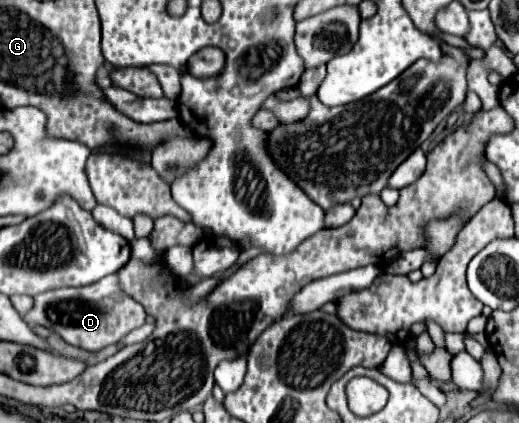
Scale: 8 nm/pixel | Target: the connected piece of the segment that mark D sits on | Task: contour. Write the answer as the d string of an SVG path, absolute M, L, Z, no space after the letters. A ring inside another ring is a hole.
M110 274L96 284L58 288L34 296L34 310L24 320L58 332L72 346L84 350L102 350L110 344L118 344L134 328L140 328L146 322L146 310L122 290L118 274Z

